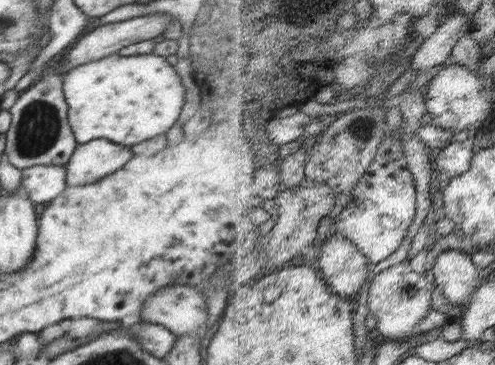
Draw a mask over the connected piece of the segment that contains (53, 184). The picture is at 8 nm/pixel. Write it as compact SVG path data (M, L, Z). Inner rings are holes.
M33 165L22 169L21 188L35 204L51 202L66 189L66 165Z

